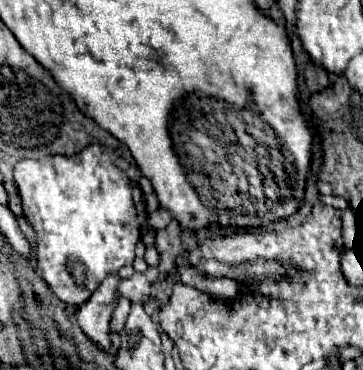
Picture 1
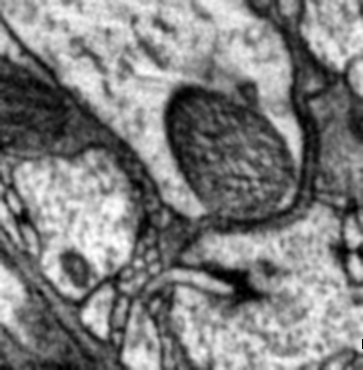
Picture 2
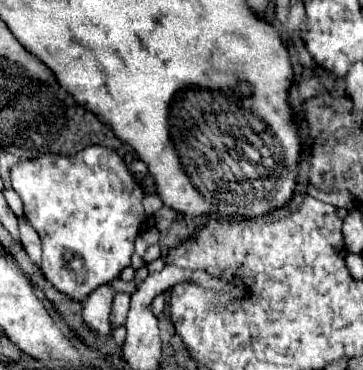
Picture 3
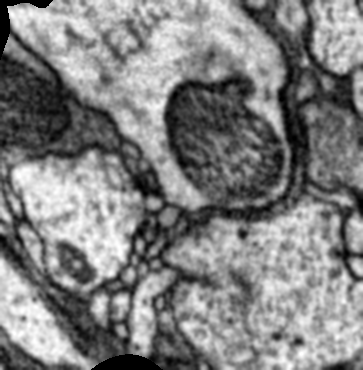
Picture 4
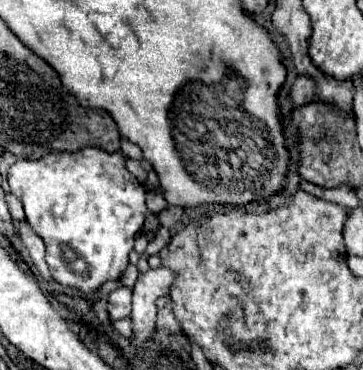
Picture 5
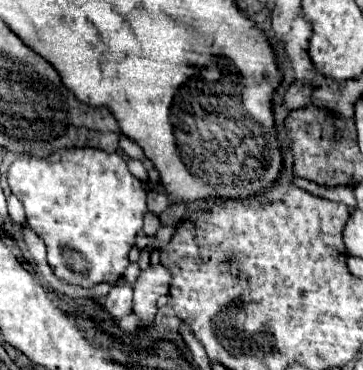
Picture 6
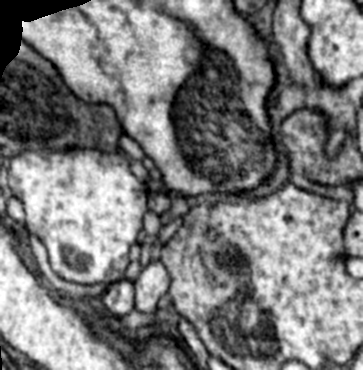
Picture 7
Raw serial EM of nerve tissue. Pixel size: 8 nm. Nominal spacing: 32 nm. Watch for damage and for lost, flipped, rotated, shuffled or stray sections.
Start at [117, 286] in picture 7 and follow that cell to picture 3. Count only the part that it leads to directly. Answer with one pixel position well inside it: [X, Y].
[121, 302]

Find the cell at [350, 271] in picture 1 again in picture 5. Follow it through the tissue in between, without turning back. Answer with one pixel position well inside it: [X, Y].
[360, 267]

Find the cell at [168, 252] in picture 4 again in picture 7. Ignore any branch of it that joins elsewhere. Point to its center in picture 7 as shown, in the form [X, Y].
[264, 280]

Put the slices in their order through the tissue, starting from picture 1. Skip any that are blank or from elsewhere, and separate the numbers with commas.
1, 2, 3, 4, 5, 6, 7

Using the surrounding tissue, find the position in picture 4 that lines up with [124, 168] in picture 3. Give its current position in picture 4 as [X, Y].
[124, 168]

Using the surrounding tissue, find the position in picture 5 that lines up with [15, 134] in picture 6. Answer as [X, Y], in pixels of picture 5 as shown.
[15, 134]

